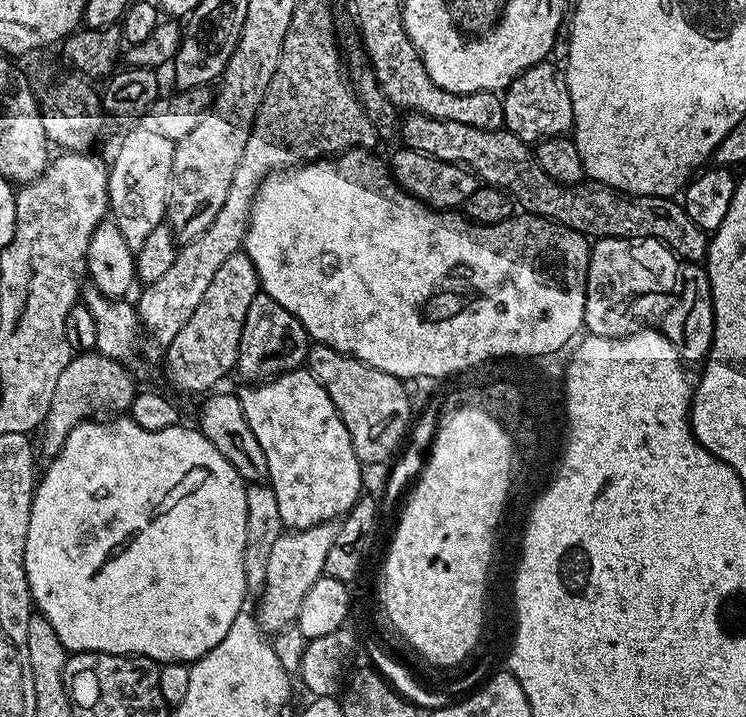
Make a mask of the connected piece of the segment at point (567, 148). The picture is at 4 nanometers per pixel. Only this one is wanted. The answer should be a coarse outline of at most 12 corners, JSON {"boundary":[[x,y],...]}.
{"boundary":[[409,113],[401,143],[460,163],[523,211],[586,238],[661,240],[685,262],[709,233],[679,199],[586,179],[571,135]]}

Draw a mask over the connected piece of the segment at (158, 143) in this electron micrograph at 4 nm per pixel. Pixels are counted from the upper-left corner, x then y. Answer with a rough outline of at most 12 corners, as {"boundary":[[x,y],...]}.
{"boundary":[[151,126],[116,148],[110,220],[133,250],[165,223],[175,143]]}

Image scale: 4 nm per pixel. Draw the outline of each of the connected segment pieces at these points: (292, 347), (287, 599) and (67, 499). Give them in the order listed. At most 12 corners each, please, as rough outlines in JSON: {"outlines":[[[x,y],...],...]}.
{"outlines":[[[263,290],[238,346],[235,371],[263,382],[308,359],[308,331]],[[329,522],[274,542],[254,608],[261,631],[295,625],[338,538]],[[195,427],[70,430],[24,570],[69,653],[188,664],[249,595]]]}

